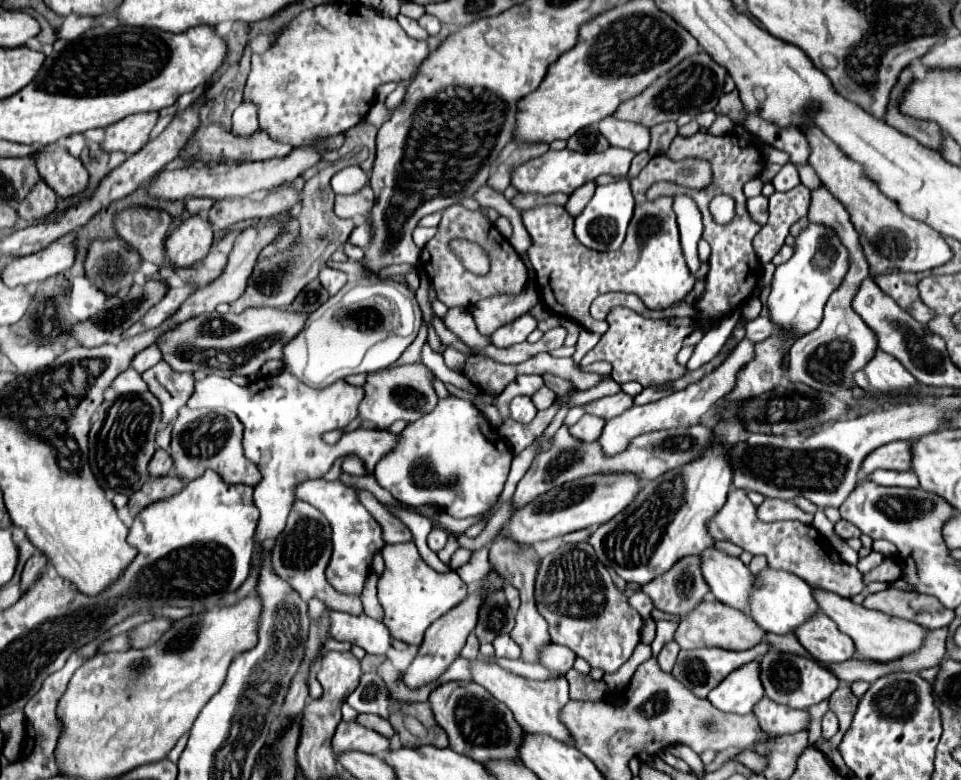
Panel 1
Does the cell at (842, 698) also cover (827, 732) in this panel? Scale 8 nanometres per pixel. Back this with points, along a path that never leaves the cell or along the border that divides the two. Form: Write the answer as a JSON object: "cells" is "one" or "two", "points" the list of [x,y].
{"cells":"two","points":[[830,711],[832,711],[837,716],[839,724],[838,731],[836,732],[836,734],[834,734],[834,737],[831,739]]}

